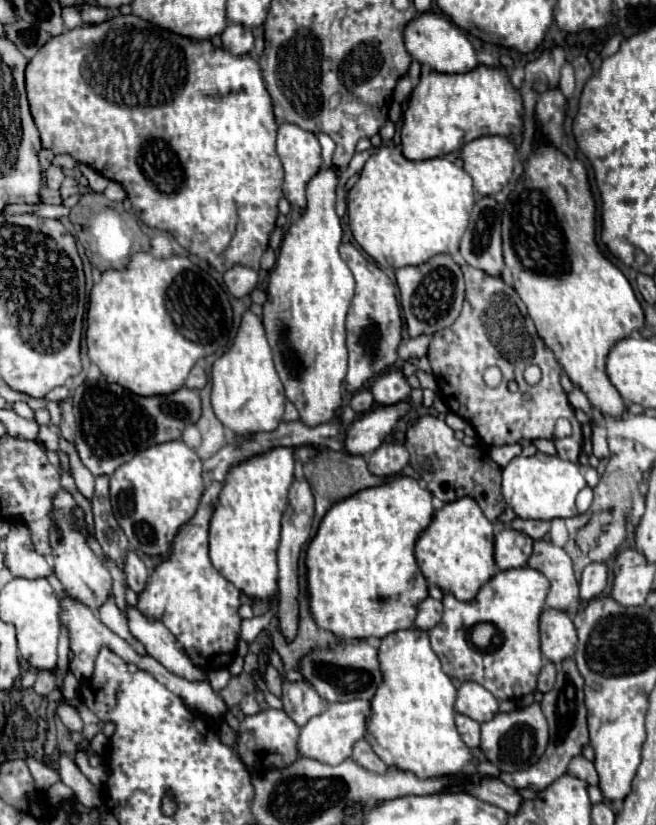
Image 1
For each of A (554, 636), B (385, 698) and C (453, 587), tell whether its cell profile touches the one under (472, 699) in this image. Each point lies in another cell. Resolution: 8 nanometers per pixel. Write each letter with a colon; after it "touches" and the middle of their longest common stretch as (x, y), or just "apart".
A: apart
B: touches (455, 699)
C: apart

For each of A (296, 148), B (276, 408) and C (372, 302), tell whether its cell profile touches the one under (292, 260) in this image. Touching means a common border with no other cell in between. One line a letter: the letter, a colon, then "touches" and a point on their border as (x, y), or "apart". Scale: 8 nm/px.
A: touches (305, 189)
B: touches (272, 357)
C: touches (347, 312)

